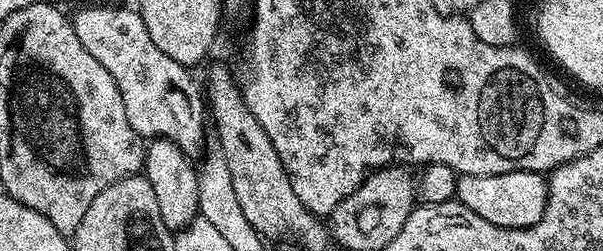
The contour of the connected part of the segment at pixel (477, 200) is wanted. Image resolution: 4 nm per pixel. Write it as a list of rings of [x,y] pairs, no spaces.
[[[518,167],[508,168],[502,173],[471,175],[465,173],[455,178],[455,197],[469,211],[481,215],[494,225],[507,229],[523,229],[538,221],[547,206],[547,177]]]

